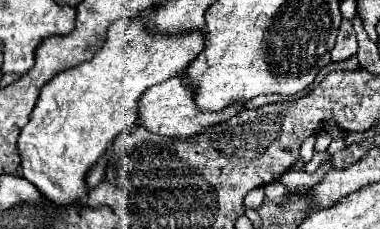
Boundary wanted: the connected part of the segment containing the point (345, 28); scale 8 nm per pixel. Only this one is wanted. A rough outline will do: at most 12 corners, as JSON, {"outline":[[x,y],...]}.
{"outline":[[342,22],[332,62],[342,62],[358,50],[352,22]]}

